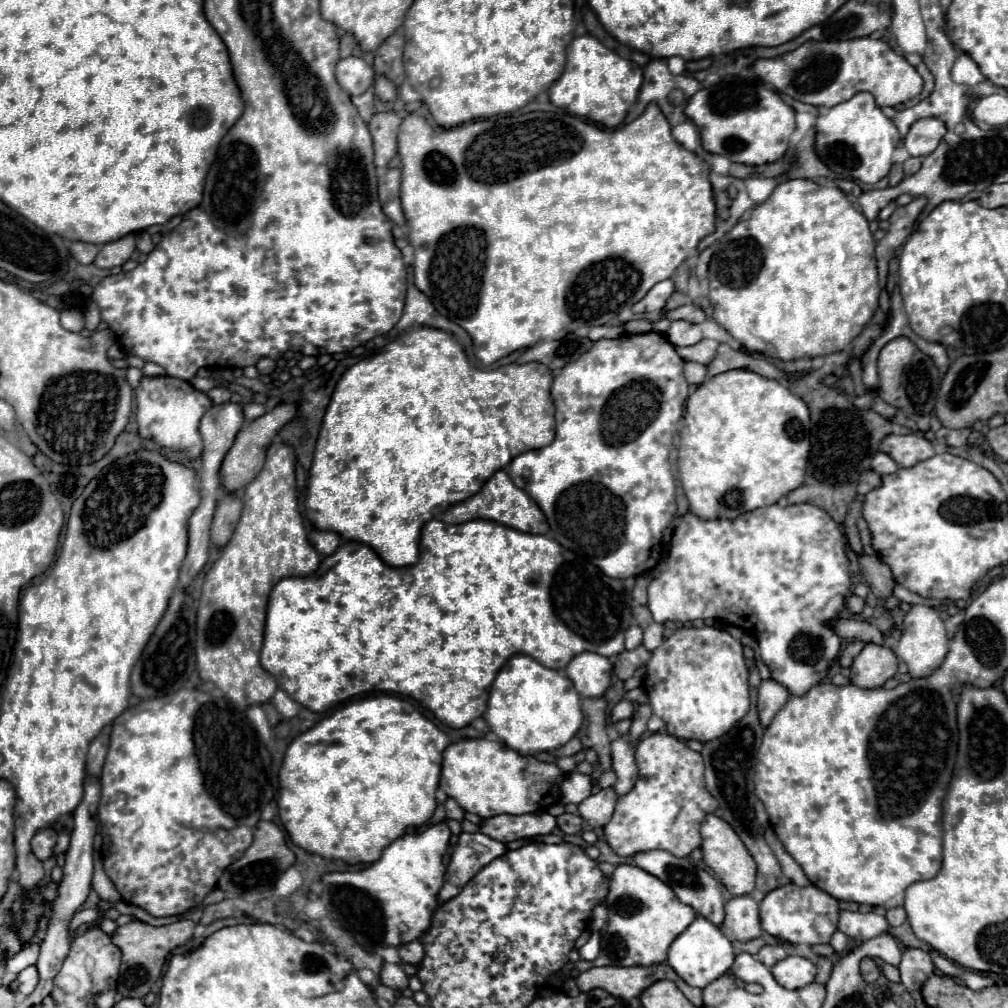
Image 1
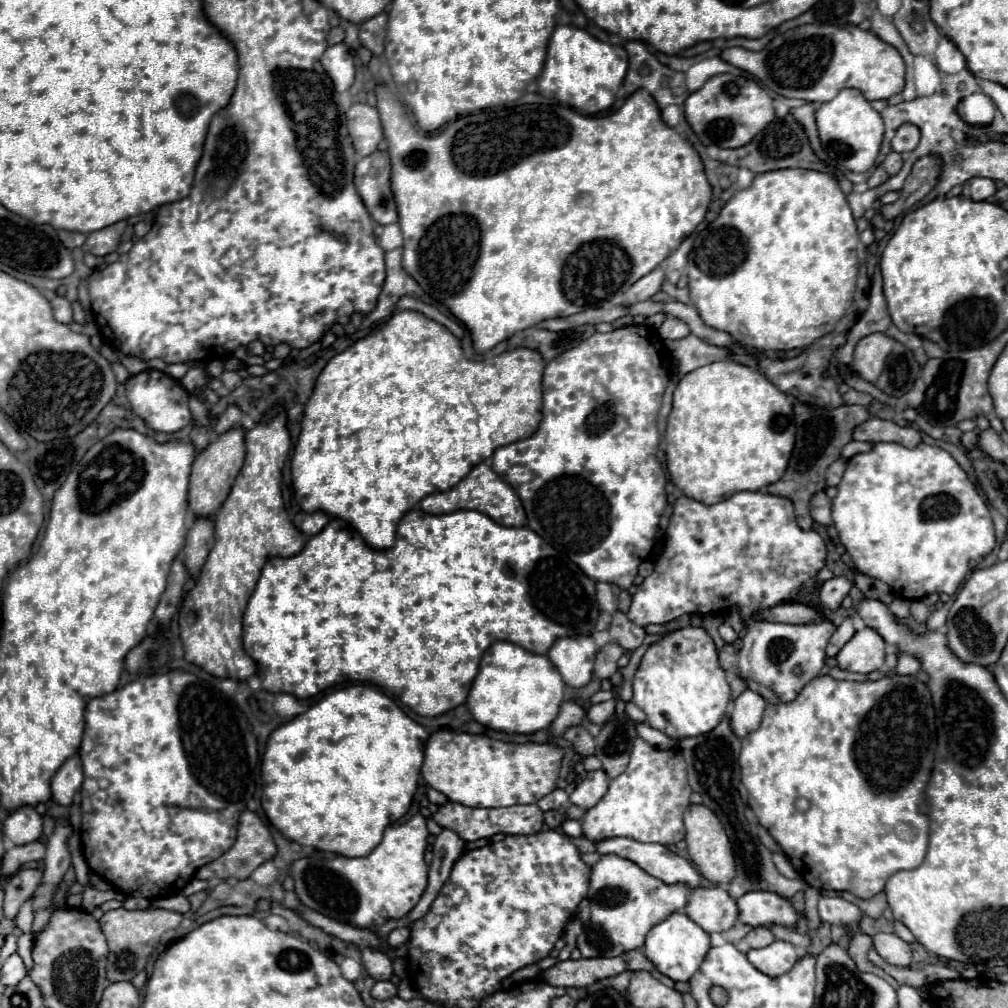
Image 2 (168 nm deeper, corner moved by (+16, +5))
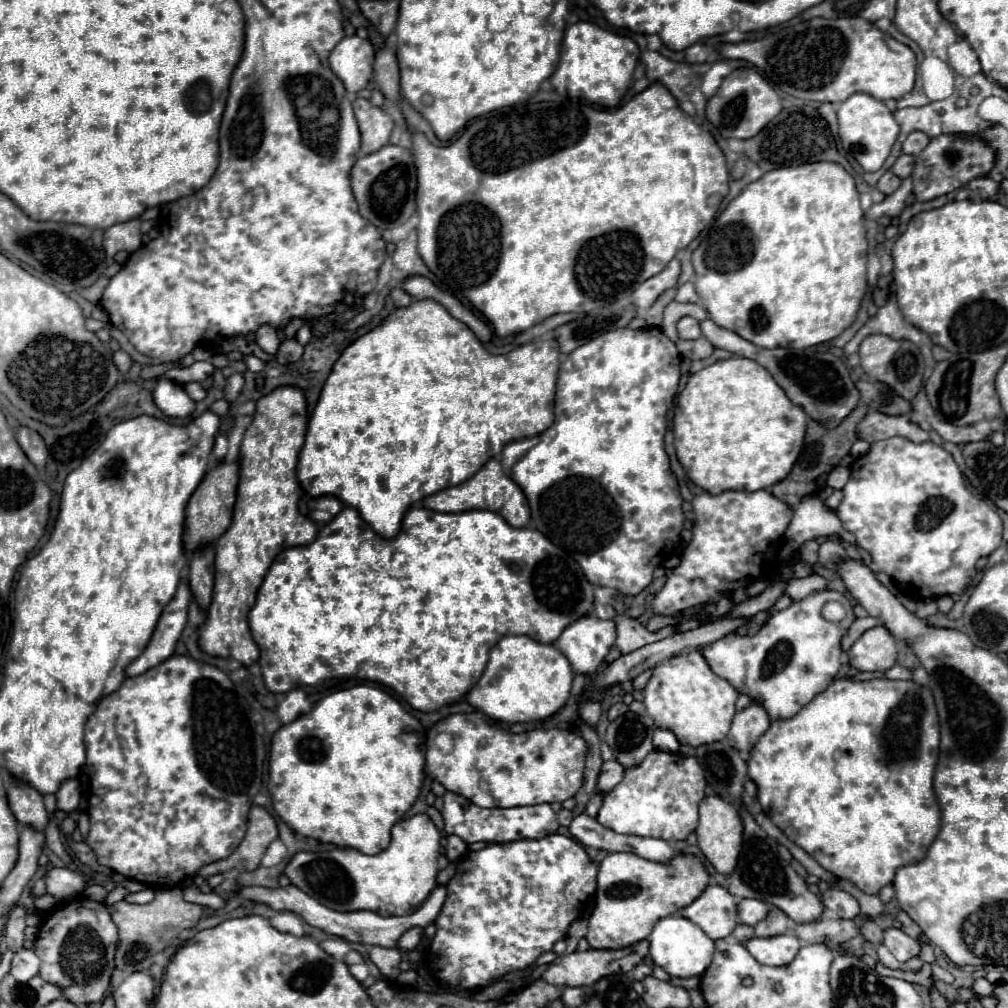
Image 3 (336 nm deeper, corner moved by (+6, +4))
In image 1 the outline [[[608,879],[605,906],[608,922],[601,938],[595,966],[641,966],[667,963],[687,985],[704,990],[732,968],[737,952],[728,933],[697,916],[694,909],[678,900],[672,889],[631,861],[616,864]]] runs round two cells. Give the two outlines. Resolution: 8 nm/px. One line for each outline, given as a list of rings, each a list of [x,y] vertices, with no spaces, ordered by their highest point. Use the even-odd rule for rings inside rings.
[[[631,861],[616,865],[611,878],[607,880],[609,891],[604,903],[609,918],[601,938],[598,958],[593,964],[649,967],[667,963],[670,945],[696,919],[696,912],[679,901],[672,889],[658,877],[645,872]]]
[[[697,916],[670,945],[667,965],[670,965],[687,985],[704,990],[712,981],[727,974],[736,957],[737,952],[730,942],[728,933],[723,928],[704,920],[704,917]]]

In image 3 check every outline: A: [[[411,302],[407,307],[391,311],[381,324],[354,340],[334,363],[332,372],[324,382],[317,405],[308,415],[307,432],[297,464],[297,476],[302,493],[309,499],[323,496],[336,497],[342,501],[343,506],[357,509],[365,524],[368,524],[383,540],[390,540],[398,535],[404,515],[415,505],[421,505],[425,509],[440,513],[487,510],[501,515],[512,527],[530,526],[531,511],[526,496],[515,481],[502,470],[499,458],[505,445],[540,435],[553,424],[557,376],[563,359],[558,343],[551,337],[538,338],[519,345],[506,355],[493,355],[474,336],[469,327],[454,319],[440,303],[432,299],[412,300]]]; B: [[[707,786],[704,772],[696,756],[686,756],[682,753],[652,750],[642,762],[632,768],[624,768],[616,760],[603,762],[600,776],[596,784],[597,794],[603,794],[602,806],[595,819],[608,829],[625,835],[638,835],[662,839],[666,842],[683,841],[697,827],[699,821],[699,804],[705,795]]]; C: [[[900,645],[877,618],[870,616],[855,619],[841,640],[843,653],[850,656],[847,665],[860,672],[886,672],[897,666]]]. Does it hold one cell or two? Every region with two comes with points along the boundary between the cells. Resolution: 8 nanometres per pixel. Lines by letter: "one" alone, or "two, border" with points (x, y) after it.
A: two, border (498, 459), (496, 457), (490, 458), (470, 478), (429, 494), (420, 504)
B: two, border (625, 768), (622, 778), (608, 792), (603, 794)
C: two, border (878, 624), (868, 628), (845, 654)

